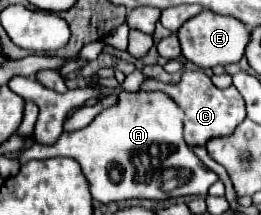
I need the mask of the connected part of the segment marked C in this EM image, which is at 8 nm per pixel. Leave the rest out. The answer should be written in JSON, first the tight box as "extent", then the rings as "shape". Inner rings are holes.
{"extent":[141,70,245,146],"shape":[[[183,70],[181,80],[177,84],[163,84],[157,80],[149,80],[141,86],[141,90],[161,90],[169,94],[185,112],[185,142],[189,146],[203,146],[207,140],[217,136],[231,136],[235,126],[245,118],[245,102],[239,96],[235,86],[219,90],[211,78],[203,70]]]}

